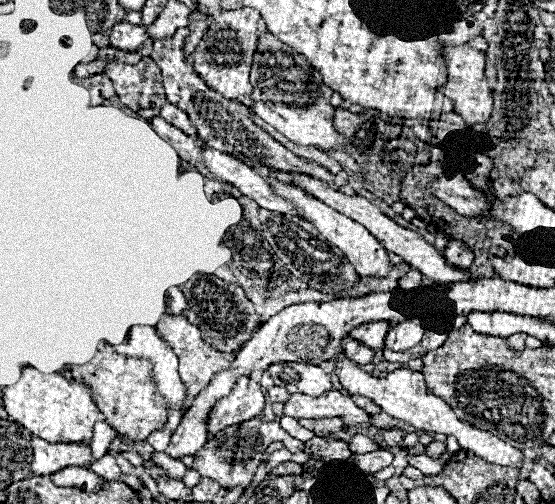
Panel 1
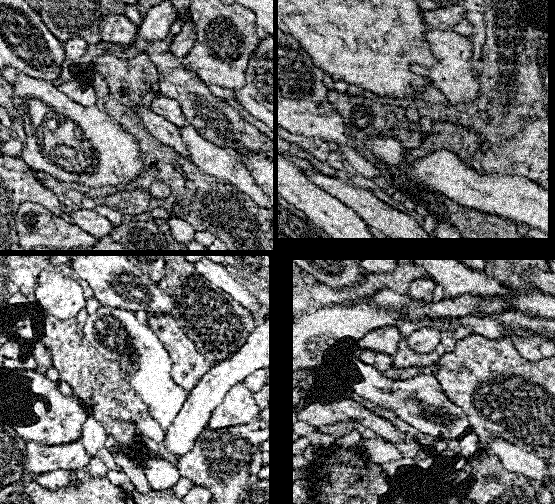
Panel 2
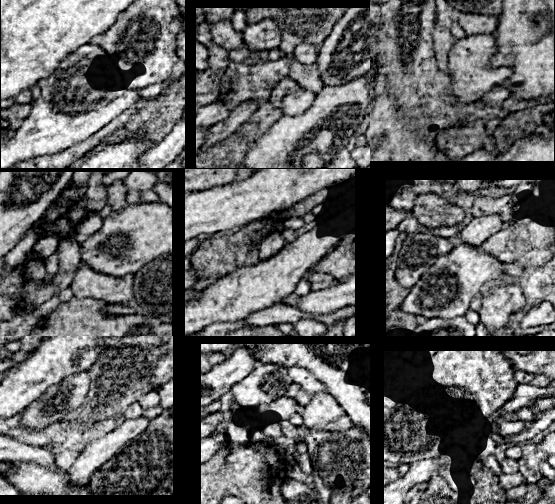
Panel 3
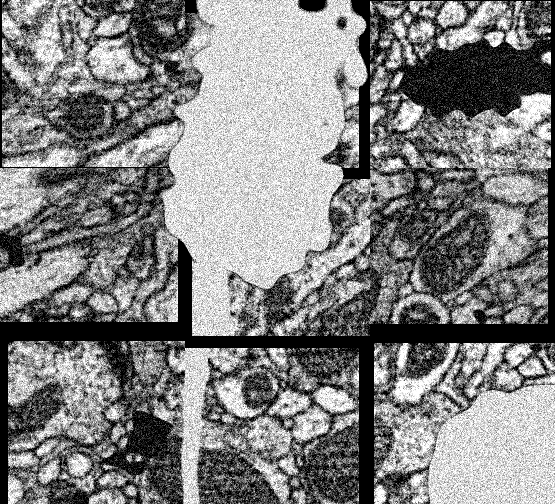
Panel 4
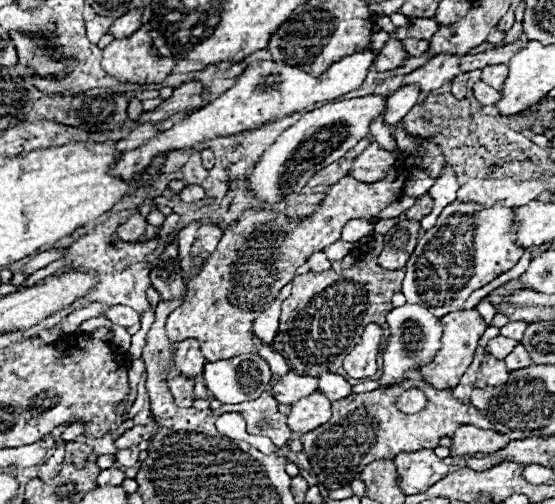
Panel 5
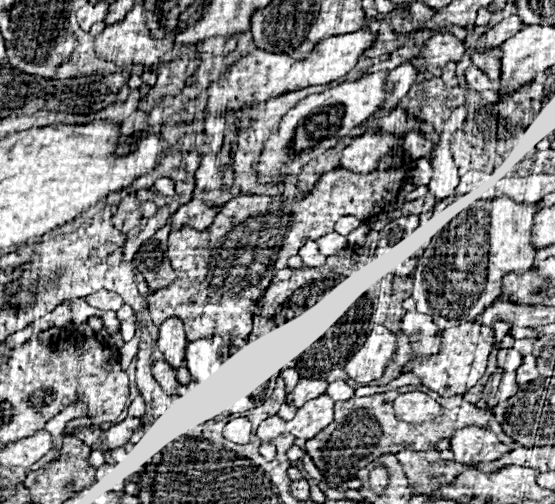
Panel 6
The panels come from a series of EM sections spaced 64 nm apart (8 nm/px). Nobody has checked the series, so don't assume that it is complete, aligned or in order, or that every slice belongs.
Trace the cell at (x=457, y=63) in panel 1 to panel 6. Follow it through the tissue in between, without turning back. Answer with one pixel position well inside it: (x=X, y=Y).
(x=128, y=42)

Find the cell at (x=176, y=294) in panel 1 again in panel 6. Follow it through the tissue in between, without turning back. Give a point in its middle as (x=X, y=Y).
(x=477, y=240)

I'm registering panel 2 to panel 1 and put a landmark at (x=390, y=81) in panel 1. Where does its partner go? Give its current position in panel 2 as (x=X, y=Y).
(x=383, y=66)

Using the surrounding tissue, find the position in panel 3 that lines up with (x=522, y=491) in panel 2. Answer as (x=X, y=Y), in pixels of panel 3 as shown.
(x=430, y=498)

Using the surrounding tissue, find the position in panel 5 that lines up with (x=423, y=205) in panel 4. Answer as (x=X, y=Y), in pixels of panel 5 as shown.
(x=404, y=216)

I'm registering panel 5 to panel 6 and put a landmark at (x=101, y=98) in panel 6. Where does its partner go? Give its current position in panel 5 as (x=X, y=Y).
(x=112, y=110)

